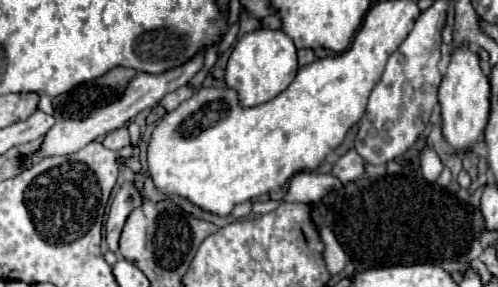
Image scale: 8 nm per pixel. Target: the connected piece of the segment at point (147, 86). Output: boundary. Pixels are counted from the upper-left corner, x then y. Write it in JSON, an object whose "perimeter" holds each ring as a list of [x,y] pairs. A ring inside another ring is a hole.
{"perimeter":[[[201,49],[199,53],[195,53],[195,57],[191,57],[187,63],[175,67],[175,69],[167,69],[165,73],[157,73],[157,75],[151,75],[151,73],[137,73],[131,83],[127,85],[123,97],[107,107],[101,107],[97,111],[93,111],[87,119],[83,121],[73,121],[73,119],[63,119],[63,121],[57,121],[49,131],[47,131],[47,137],[43,139],[43,145],[35,151],[35,153],[29,153],[29,155],[19,155],[19,167],[21,169],[27,169],[35,163],[39,163],[41,159],[45,157],[55,157],[55,155],[69,155],[69,153],[75,153],[79,149],[83,149],[87,143],[95,141],[97,137],[105,137],[107,133],[123,127],[127,121],[131,121],[137,113],[141,113],[143,109],[151,109],[155,107],[167,93],[187,85],[191,81],[191,77],[195,77],[201,69],[203,69],[203,57],[205,57],[205,51],[207,49]]]}

